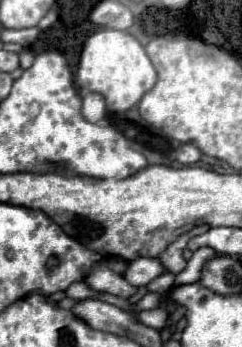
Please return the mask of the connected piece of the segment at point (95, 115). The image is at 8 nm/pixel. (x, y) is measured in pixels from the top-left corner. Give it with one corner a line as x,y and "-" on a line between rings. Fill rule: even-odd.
84,94
82,98
82,116
88,122
100,122
106,116
106,104
100,94

